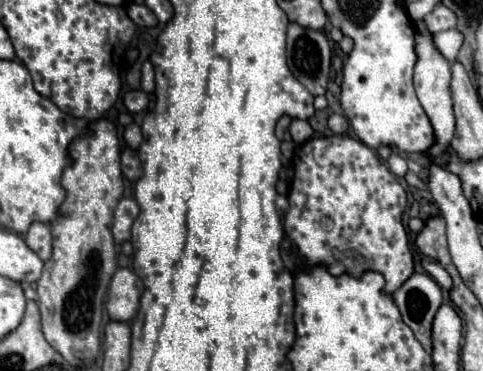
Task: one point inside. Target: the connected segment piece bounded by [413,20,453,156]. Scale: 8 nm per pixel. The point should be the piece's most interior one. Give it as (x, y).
(431, 75)

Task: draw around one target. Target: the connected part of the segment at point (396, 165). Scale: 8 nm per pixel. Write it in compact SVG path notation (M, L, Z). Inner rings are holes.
M391 154L389 160L387 160L387 164L389 164L389 168L391 168L397 176L405 176L405 172L407 172L407 162L405 162L401 156Z

